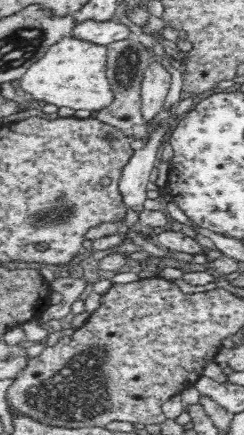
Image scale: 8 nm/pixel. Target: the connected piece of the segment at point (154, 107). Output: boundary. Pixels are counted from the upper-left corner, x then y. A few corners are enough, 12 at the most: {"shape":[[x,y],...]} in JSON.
{"shape":[[152,62],[141,83],[141,114],[154,121],[170,89],[171,76]]}

